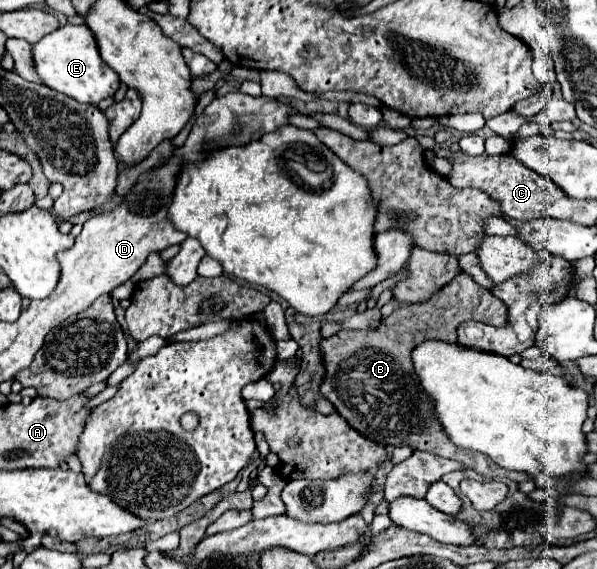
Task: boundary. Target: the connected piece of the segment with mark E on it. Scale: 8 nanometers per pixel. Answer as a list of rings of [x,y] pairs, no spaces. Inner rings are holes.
[[[64,25],[56,33],[44,37],[32,49],[36,71],[44,83],[80,103],[98,105],[102,99],[112,97],[120,87],[118,73],[102,61],[94,33],[86,25]]]

